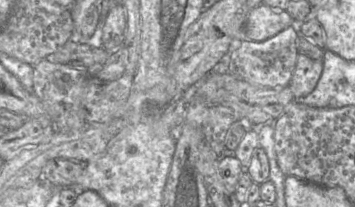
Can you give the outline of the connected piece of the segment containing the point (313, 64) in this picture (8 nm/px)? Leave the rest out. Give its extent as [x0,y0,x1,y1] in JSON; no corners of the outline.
[289,54,323,99]

